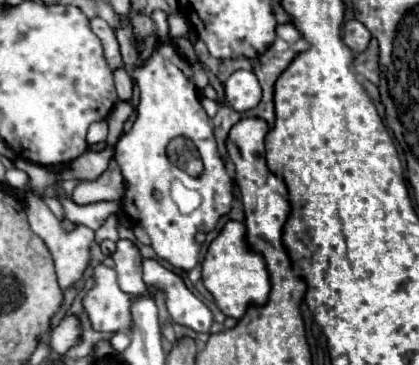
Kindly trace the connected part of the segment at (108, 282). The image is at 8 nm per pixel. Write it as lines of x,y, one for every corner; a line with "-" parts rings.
104,264
94,268
96,284
84,298
84,310
100,332
120,332
130,328
130,302
132,296
124,294
116,280
116,270

